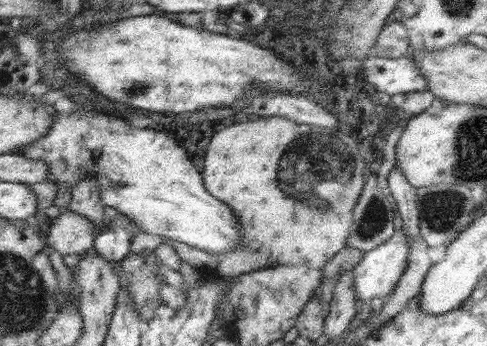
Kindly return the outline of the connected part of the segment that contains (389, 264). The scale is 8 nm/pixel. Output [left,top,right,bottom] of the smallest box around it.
[353,228,411,302]

